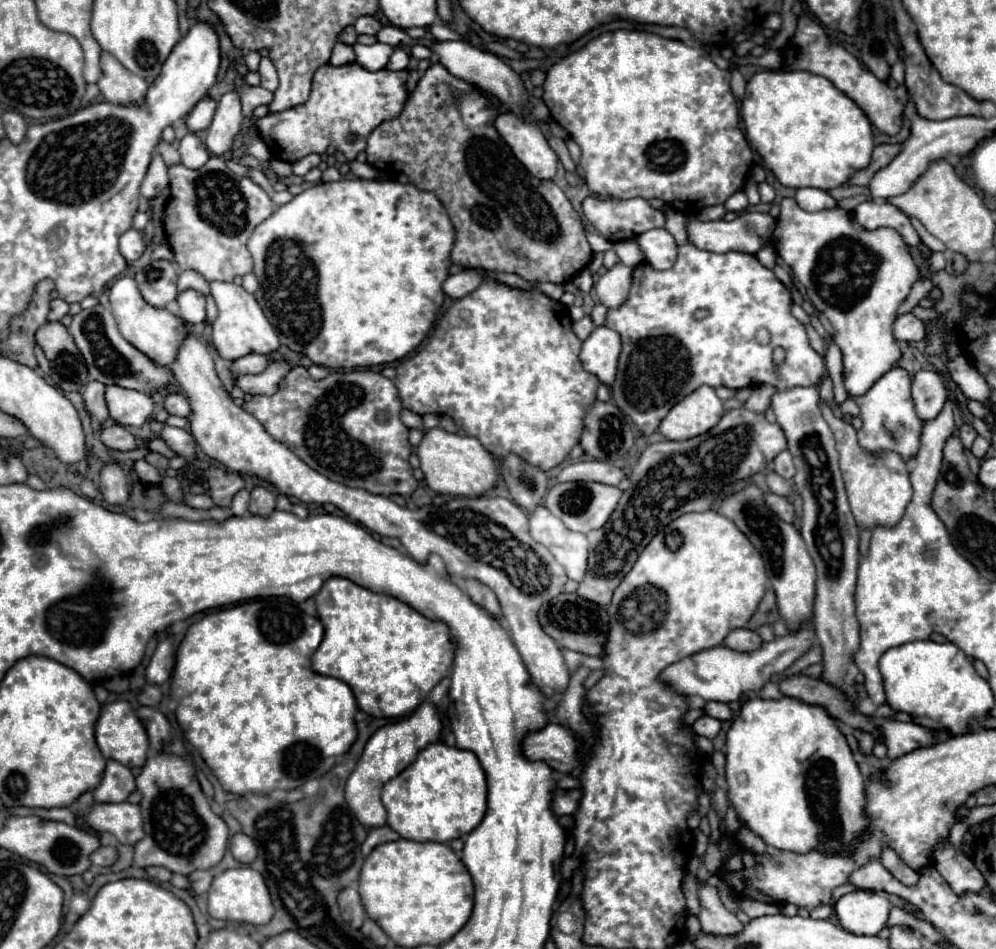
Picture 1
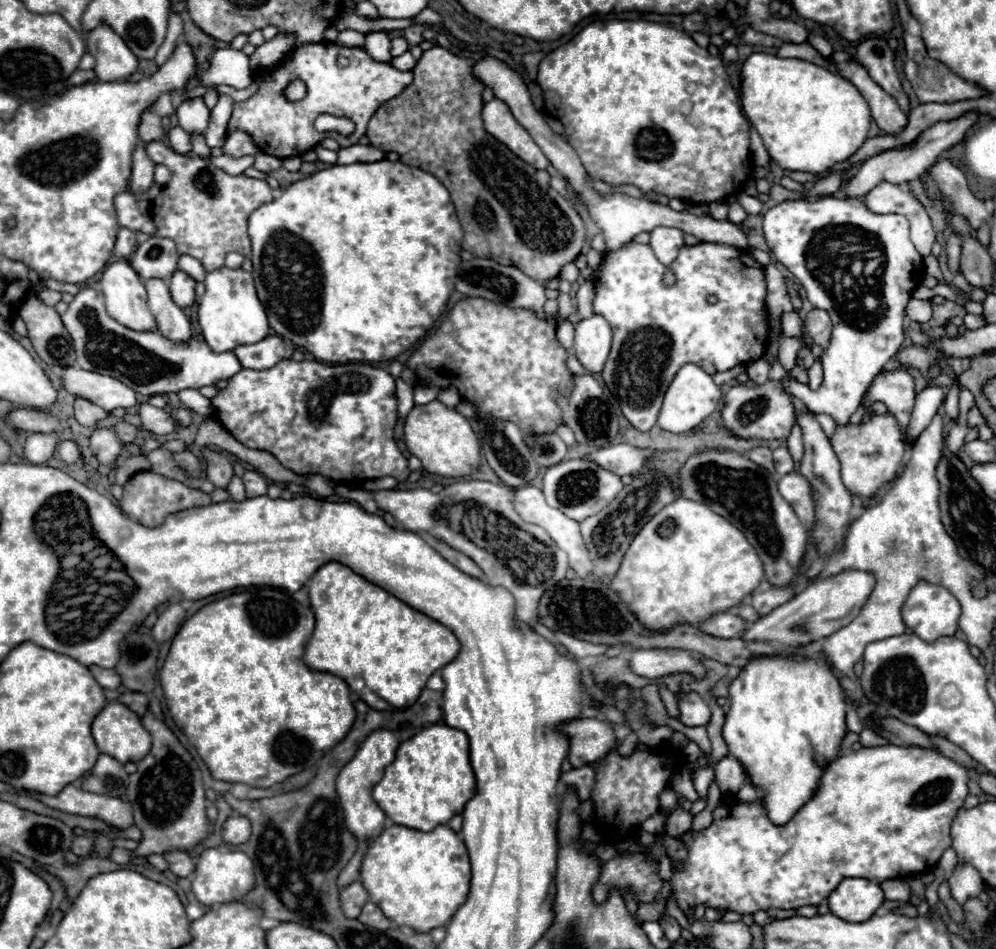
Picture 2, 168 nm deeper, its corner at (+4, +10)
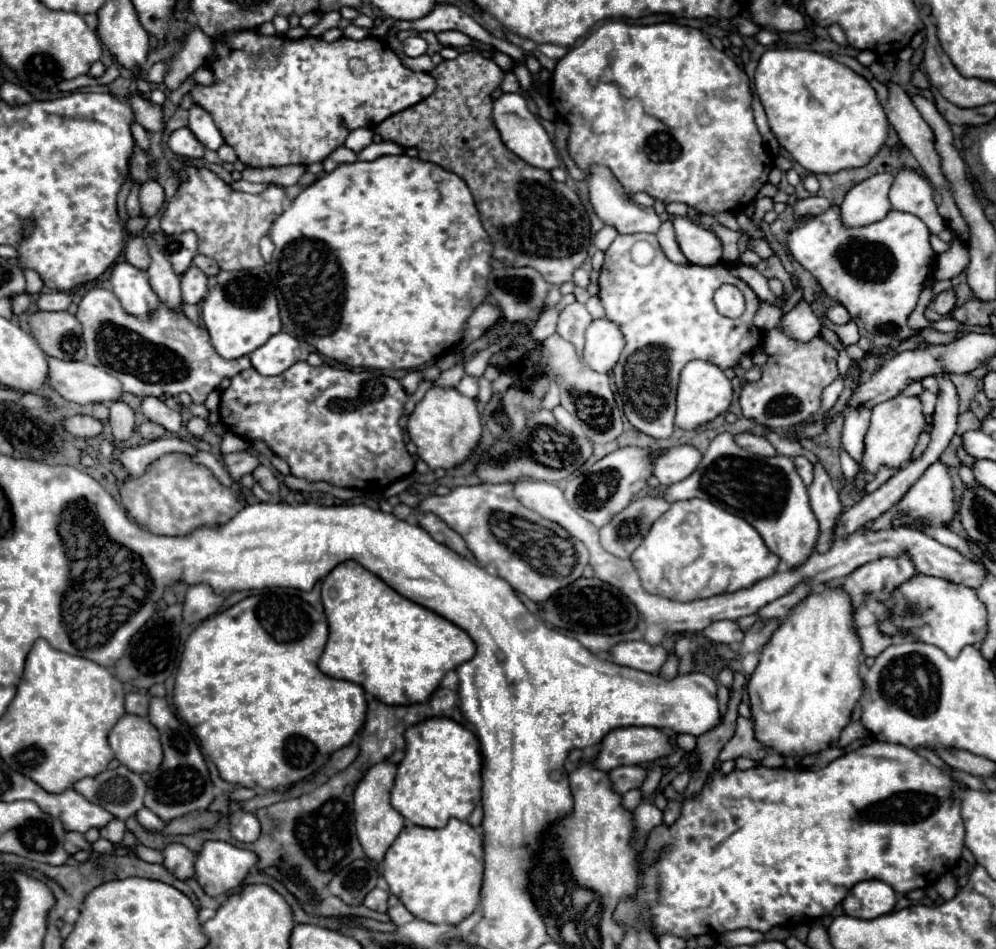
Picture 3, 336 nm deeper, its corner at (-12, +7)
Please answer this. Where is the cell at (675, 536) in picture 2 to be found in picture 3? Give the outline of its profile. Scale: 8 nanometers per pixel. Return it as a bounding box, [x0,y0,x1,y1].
[632,498,780,602]

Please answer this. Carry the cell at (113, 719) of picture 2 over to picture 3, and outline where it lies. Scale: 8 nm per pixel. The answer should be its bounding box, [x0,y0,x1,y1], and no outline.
[108,714,162,774]

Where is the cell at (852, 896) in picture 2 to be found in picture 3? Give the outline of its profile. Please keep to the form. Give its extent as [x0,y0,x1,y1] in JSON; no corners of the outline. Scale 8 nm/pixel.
[842,880,896,920]

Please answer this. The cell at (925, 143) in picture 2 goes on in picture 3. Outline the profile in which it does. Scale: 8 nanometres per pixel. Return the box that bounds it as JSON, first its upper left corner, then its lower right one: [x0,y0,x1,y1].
[840,172,894,226]

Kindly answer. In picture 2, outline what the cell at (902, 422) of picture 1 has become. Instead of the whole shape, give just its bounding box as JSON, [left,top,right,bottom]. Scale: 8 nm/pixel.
[866,369,914,427]

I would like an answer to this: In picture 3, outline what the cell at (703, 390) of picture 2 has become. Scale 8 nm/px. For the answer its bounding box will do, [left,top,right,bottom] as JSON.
[676,360,732,430]

